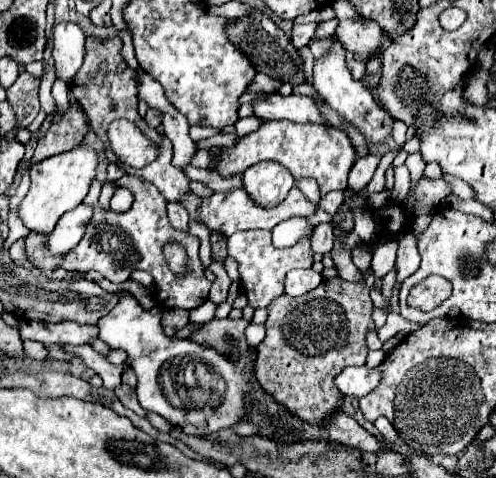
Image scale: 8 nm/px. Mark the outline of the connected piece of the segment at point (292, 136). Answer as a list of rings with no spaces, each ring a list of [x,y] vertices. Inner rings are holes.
[[[263,121],[261,127],[245,137],[239,137],[231,147],[223,149],[219,155],[219,161],[215,163],[215,169],[223,177],[239,175],[247,167],[259,161],[277,161],[281,163],[295,179],[315,179],[321,195],[329,191],[343,191],[347,189],[347,175],[357,159],[357,153],[341,129],[335,127],[315,127],[313,123],[307,125],[297,125],[297,123],[287,123],[287,121]]]

